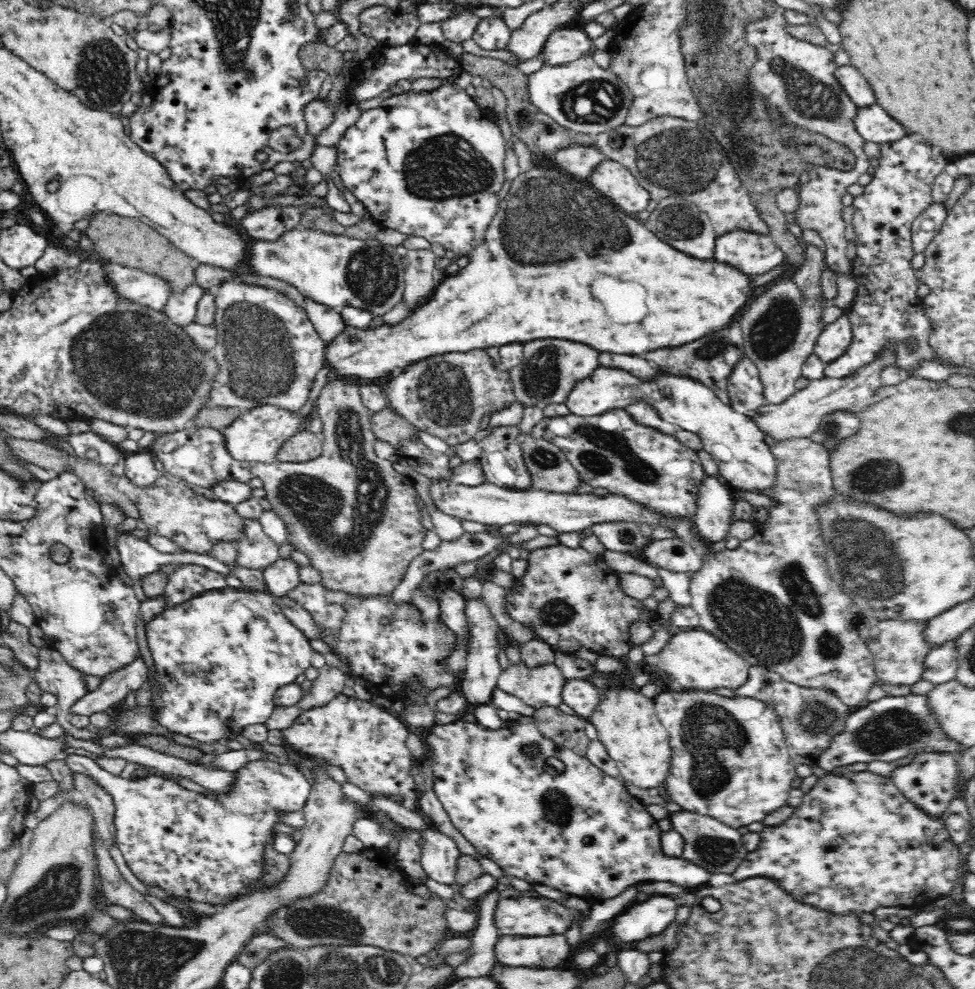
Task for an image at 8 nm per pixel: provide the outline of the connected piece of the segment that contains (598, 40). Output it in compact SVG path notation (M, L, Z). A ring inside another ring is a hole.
M558 28L546 40L542 52L544 63L549 66L568 64L591 54L595 49L607 49L614 33L615 30L608 30L604 36L592 38L582 28Z

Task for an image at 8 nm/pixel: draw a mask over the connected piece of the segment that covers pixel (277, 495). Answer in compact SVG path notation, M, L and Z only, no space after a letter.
M330 378L320 390L318 400L316 400L316 412L322 420L322 448L321 453L313 459L307 461L290 461L278 462L272 460L270 462L260 462L253 464L253 474L259 477L263 482L263 488L266 491L265 498L271 504L273 510L286 524L288 529L288 542L292 544L294 549L304 553L311 561L311 566L322 574L322 585L326 585L331 590L343 590L353 594L353 596L390 596L392 592L399 586L401 579L405 576L410 562L422 554L425 550L422 547L424 536L426 535L426 528L422 526L422 500L418 490L414 488L414 484L406 477L396 472L392 466L393 460L386 460L380 458L375 451L374 441L375 436L372 432L371 413L364 406L362 402L358 380L342 380L341 378Z

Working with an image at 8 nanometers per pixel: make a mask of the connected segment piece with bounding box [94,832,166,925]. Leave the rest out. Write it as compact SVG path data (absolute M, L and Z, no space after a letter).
M94 834L94 853L96 853L98 885L102 888L104 895L112 904L123 906L130 910L137 920L148 924L164 925L164 916L144 898L139 891L136 891L122 877L114 859L109 855L107 846L104 846Z

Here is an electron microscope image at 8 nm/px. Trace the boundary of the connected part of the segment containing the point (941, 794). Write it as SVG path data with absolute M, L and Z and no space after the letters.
M942 752L922 753L914 756L907 765L899 765L891 774L891 780L902 796L914 804L916 809L930 818L941 818L953 797L953 784L957 775L956 755Z

